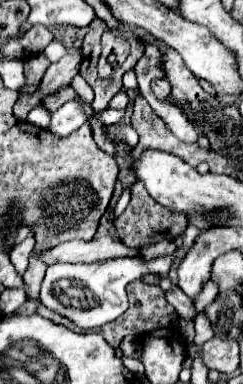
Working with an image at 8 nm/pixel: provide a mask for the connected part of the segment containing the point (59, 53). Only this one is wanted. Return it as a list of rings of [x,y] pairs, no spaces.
[[[52,42],[46,50],[44,50],[44,56],[50,60],[50,62],[56,62],[56,60],[60,60],[64,54],[74,54],[74,52],[80,52],[80,50],[68,50],[64,44],[60,44],[60,42]]]

